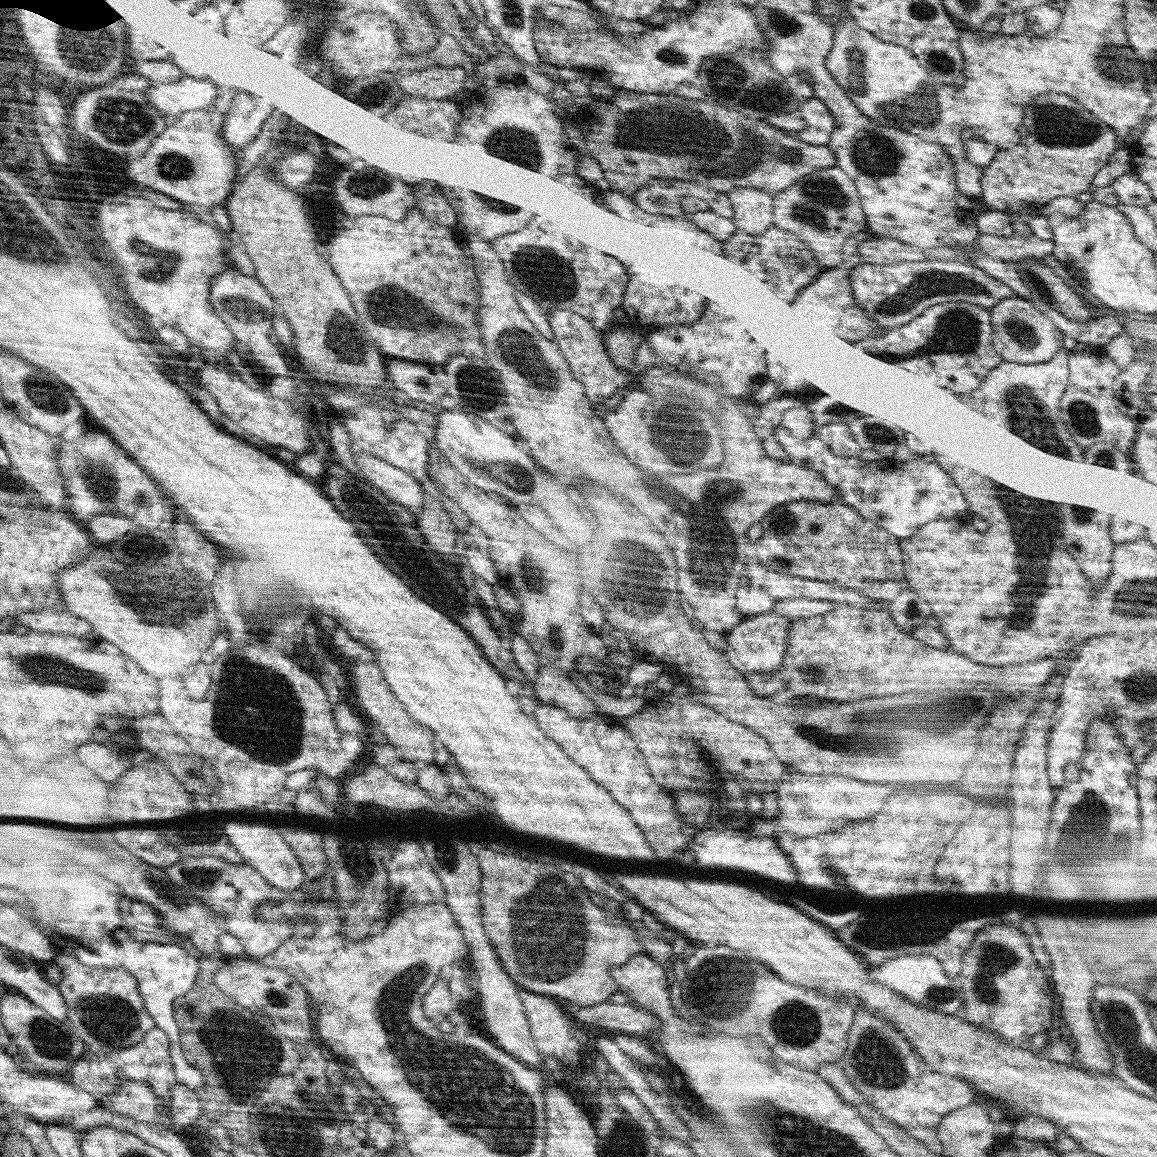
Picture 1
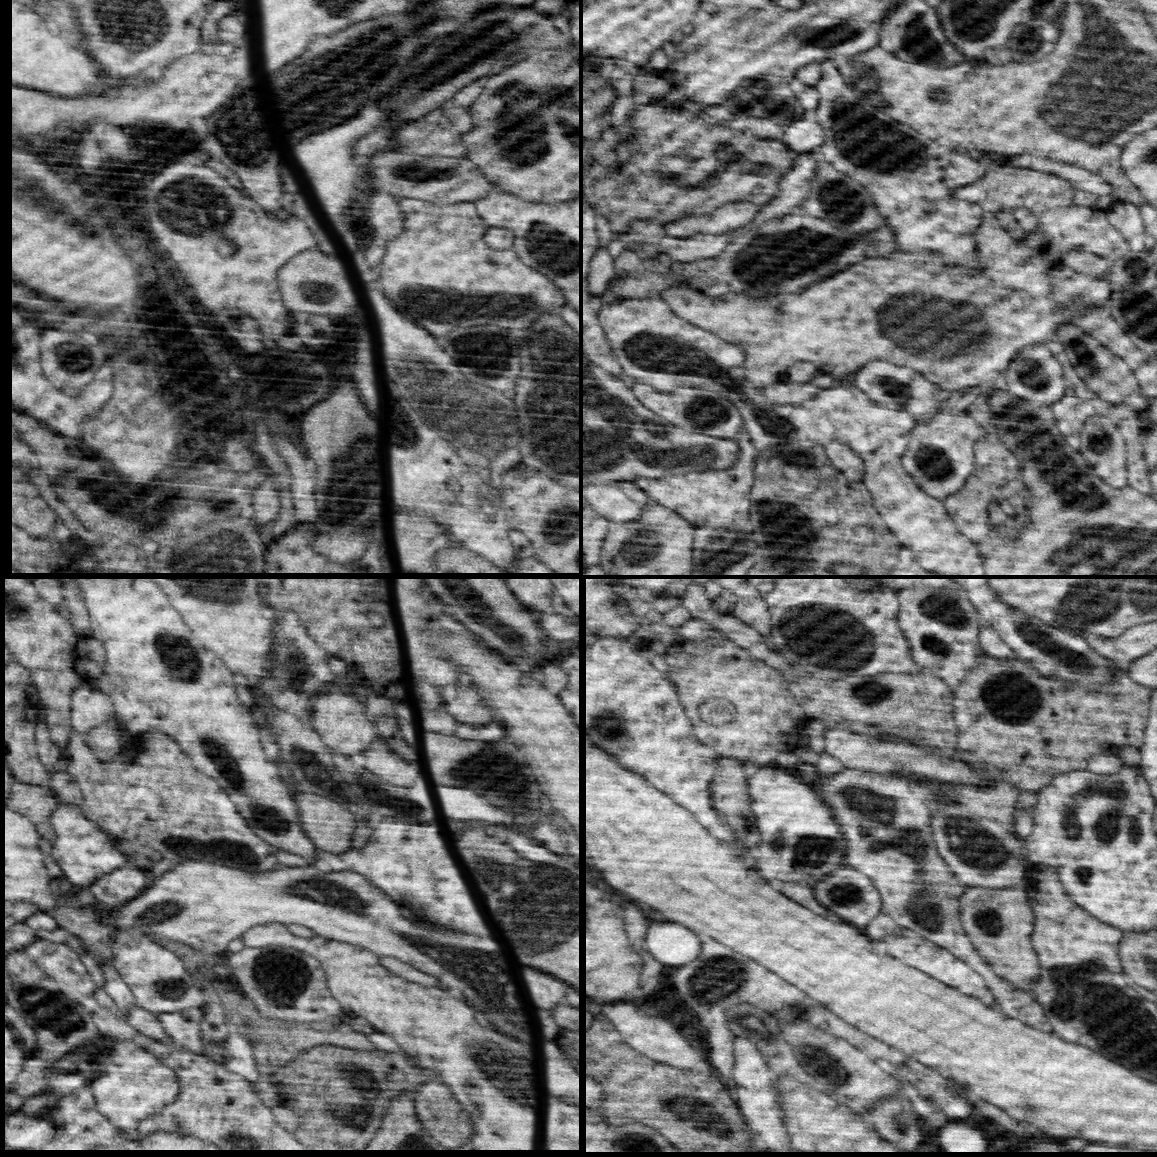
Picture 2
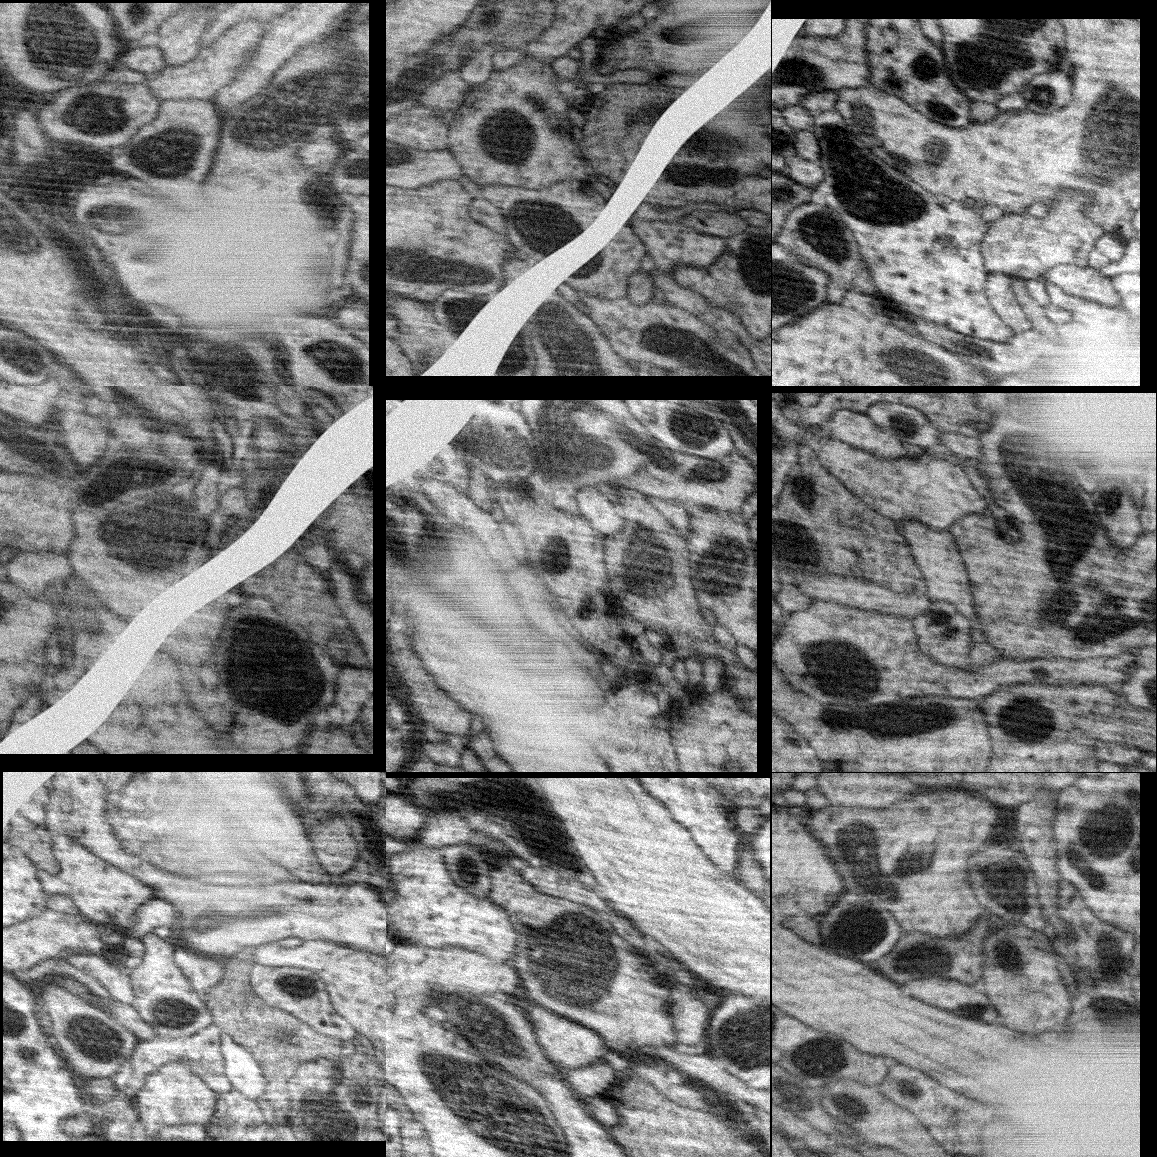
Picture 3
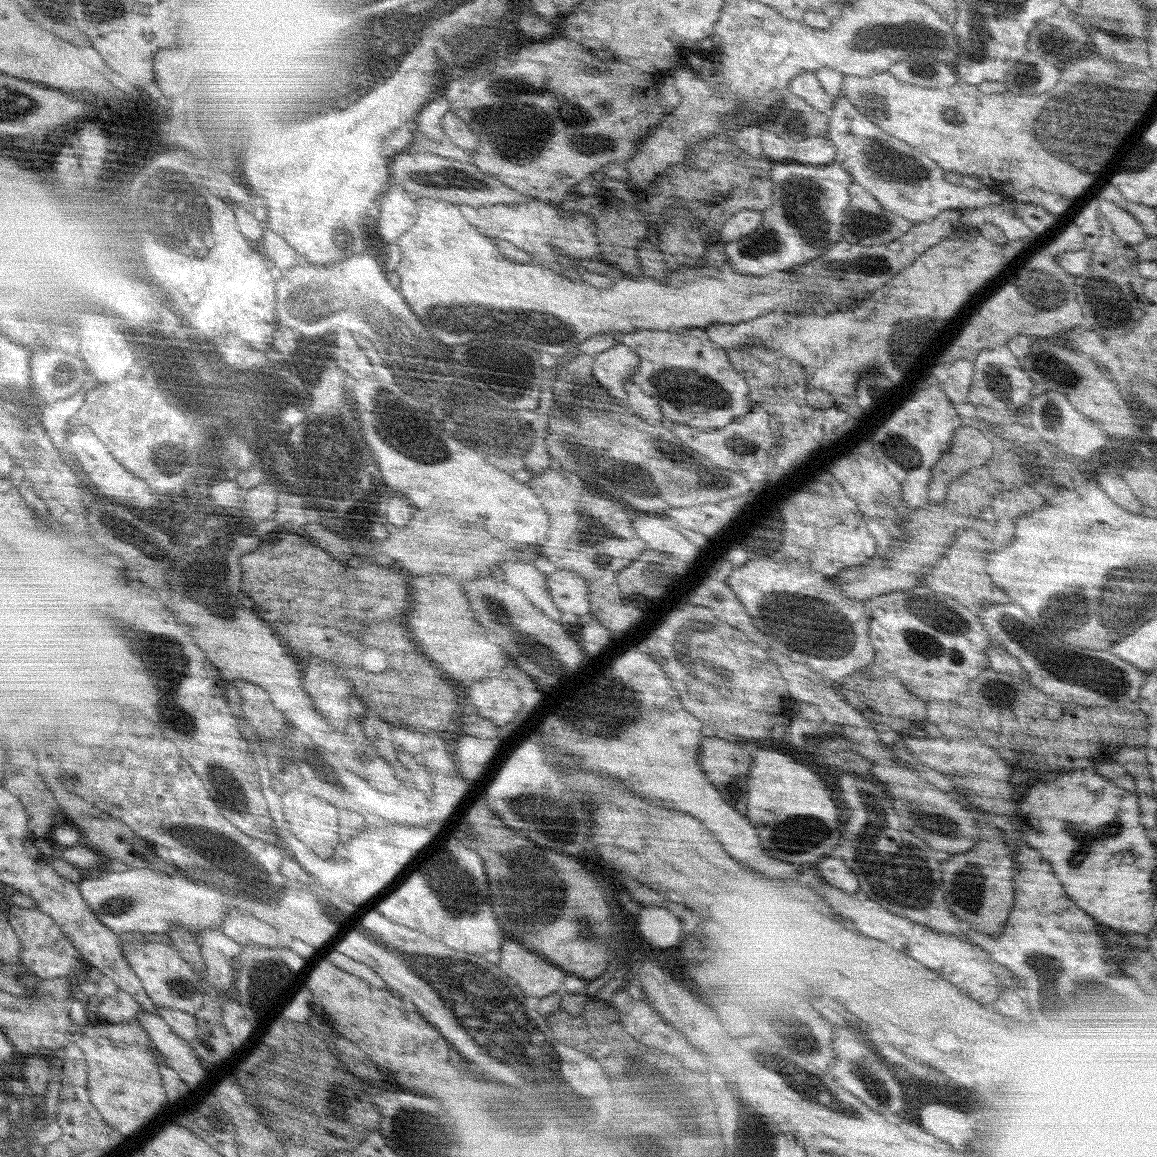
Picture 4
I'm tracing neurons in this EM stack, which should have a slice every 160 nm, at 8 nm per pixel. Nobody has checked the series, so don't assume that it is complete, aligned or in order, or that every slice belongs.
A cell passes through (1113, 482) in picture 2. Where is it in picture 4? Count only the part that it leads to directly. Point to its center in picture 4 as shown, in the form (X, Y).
(1057, 420)

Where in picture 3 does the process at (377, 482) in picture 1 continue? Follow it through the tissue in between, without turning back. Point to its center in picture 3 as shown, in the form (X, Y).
(460, 509)

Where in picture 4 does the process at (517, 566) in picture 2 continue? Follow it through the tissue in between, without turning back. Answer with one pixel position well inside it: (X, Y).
(570, 592)

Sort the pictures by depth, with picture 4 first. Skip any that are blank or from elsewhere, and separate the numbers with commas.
4, 2, 3, 1

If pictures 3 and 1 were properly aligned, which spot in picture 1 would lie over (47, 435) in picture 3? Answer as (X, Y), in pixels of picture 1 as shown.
(69, 501)

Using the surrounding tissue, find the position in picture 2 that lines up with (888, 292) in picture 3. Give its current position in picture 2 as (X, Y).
(893, 251)

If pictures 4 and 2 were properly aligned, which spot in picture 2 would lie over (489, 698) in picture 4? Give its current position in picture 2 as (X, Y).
(473, 695)

